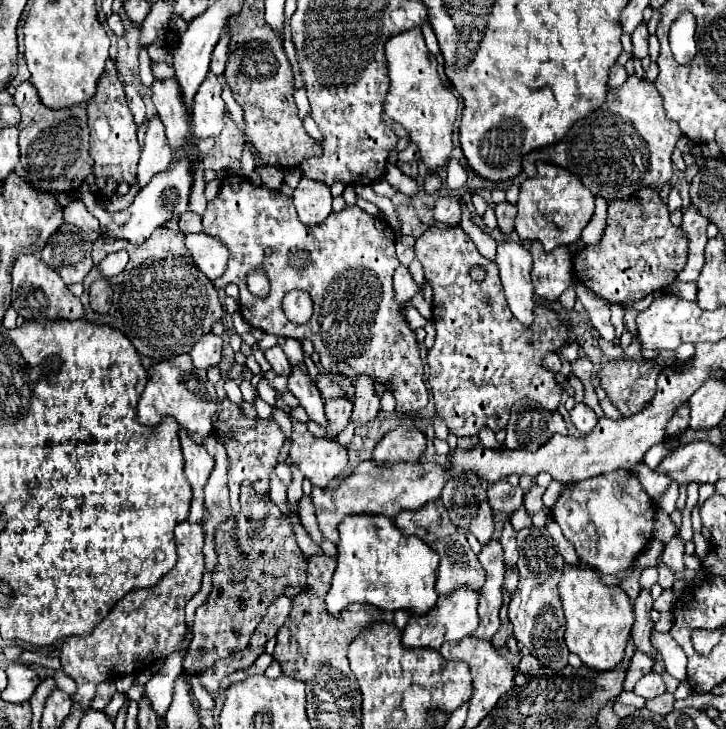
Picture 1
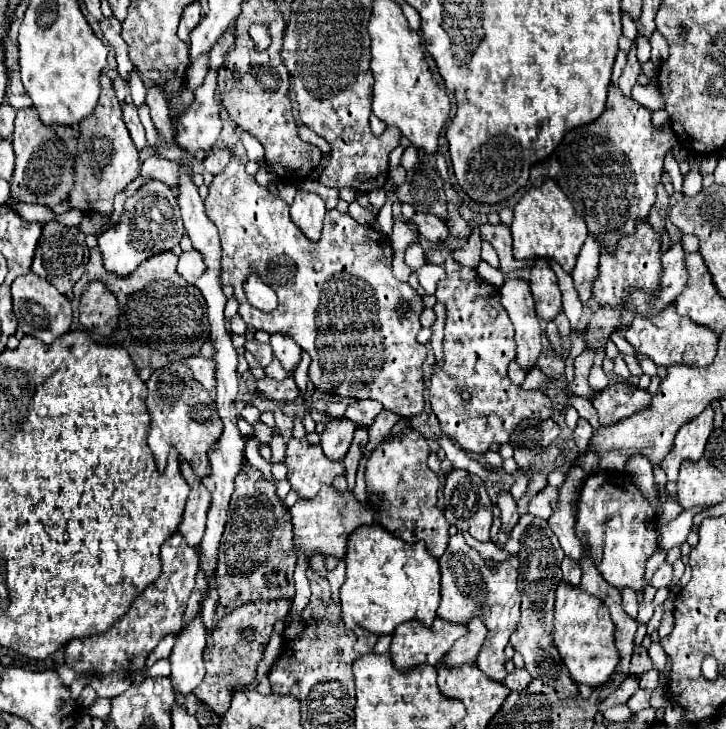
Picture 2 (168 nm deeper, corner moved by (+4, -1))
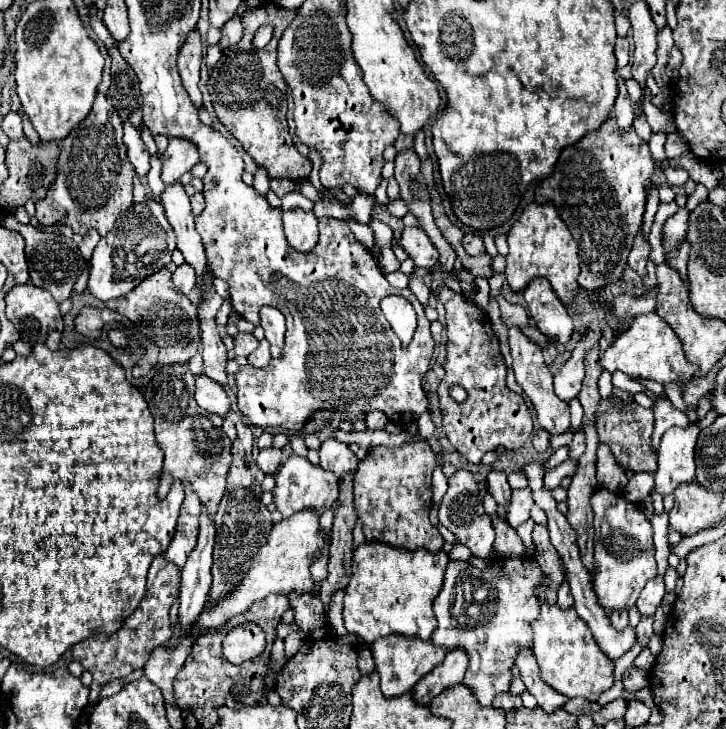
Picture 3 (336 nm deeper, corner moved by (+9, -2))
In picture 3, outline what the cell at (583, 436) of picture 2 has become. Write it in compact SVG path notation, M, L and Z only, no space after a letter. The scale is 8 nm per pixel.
M582 430L574 432L574 438L572 438L572 442L570 442L568 448L570 448L570 458L572 458L572 460L578 460L578 458L584 454L586 444L584 444L584 432L582 432Z

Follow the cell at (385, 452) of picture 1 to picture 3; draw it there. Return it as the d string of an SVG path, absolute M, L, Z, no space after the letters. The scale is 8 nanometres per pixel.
M426 440L410 442L400 448L376 446L368 452L358 464L354 478L354 506L364 524L366 540L380 540L406 550L442 550L444 538L428 520L432 508L434 466L436 454Z

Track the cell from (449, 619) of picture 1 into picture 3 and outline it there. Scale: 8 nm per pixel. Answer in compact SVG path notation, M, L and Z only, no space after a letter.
M386 636L380 638L376 642L370 644L372 654L374 654L374 662L376 662L376 670L380 674L380 688L384 696L400 696L404 692L410 692L414 688L414 684L428 674L436 664L440 664L444 660L444 656L448 652L444 652L444 648L436 648L436 644L432 644L432 640L416 640L410 636Z

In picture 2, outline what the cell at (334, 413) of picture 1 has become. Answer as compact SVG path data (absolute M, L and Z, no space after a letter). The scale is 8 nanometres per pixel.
M349 419L331 421L327 425L327 429L325 429L325 433L321 435L323 453L333 461L341 461L349 451L349 445L353 441L355 429L357 429L355 423L349 421Z

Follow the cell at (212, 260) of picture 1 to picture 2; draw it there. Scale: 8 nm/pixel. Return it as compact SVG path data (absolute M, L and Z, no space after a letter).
M189 251L183 253L179 257L177 263L177 273L187 281L187 283L195 283L201 277L201 271L205 271L205 263L201 263L201 255L197 255L197 251Z

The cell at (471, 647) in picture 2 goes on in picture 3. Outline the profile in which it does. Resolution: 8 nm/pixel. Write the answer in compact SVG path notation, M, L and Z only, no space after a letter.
M462 648L448 652L444 662L432 668L432 672L428 672L428 676L424 676L420 684L416 684L414 700L418 700L420 704L430 704L436 694L462 682L466 670L468 670L468 654L464 654Z

